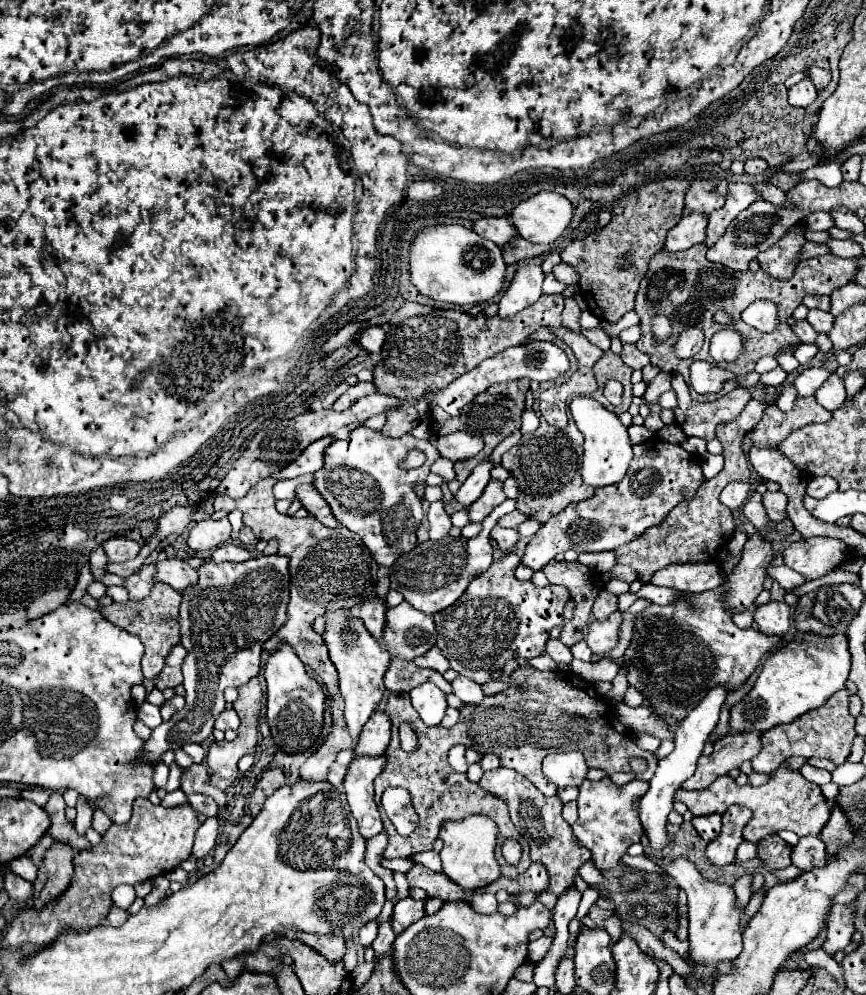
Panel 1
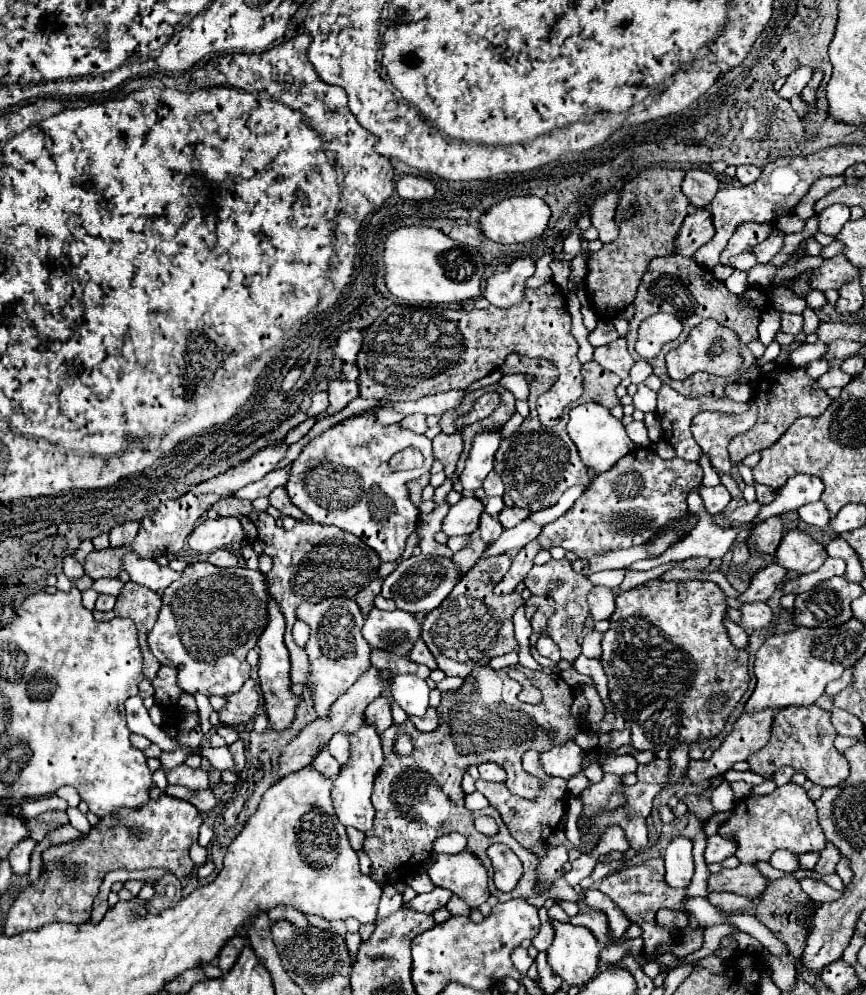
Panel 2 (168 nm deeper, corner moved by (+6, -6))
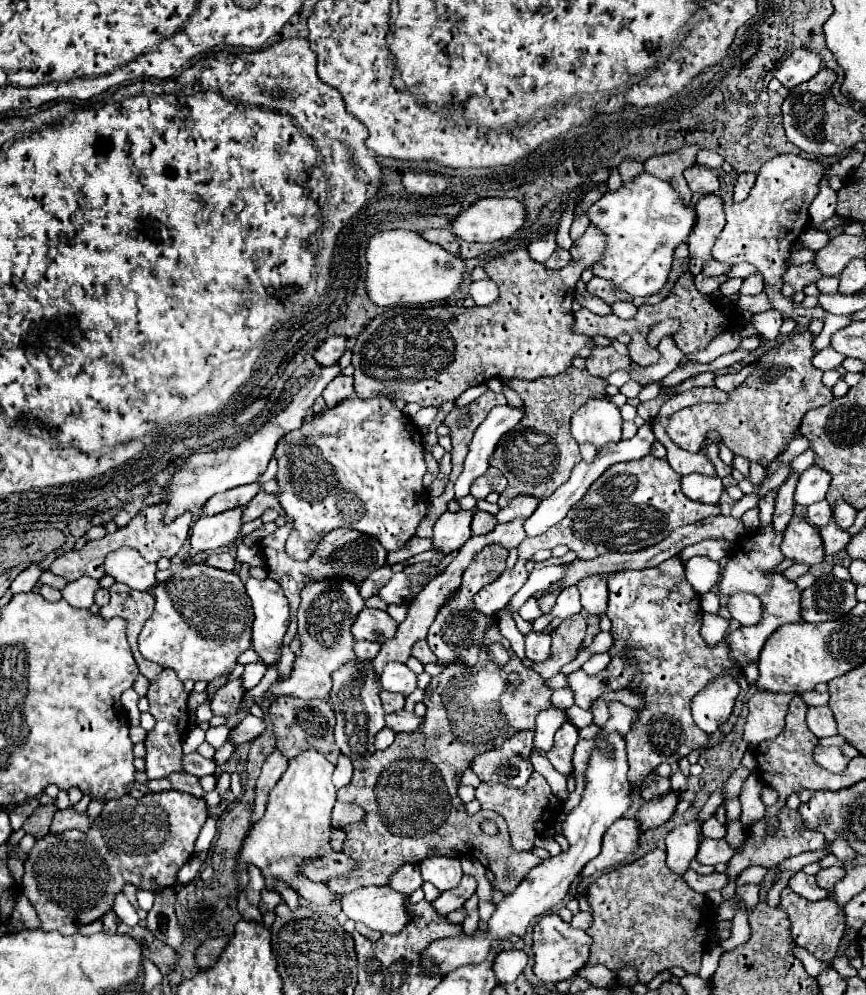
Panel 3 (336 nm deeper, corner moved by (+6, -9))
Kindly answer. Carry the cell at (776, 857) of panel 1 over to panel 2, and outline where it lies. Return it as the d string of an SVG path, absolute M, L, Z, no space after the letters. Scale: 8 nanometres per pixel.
M738 865L736 869L722 869L708 877L708 891L738 893L748 899L758 899L766 889L768 879L754 865Z

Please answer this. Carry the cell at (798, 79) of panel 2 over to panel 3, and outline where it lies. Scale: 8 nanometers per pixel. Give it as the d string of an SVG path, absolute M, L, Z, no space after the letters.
M796 50L776 70L776 78L782 82L782 86L786 86L788 90L792 90L798 84L810 80L814 74L818 74L820 68L822 68L822 60L814 52Z

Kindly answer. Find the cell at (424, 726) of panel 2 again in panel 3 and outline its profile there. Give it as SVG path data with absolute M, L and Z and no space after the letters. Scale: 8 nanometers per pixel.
M398 710L392 714L386 714L386 726L390 726L394 732L414 732L424 724L422 716L416 716L414 712Z

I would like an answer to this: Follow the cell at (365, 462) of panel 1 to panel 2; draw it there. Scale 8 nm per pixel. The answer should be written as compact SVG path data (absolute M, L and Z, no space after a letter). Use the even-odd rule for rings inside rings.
M364 411L332 425L304 445L302 453L292 461L286 493L314 523L336 525L346 533L362 537L382 561L398 561L420 515L408 497L406 483L430 471L432 459L432 441L426 435L416 435L400 423L382 425L374 411ZM408 447L420 449L424 465L414 471L392 471L388 465L390 457Z

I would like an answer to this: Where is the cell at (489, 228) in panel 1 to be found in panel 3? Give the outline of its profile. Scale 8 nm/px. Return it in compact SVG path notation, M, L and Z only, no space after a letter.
M440 228L440 230L424 230L422 236L426 240L430 240L430 242L440 244L448 252L456 252L458 254L458 250L460 250L460 240L452 234L452 230L446 230L446 228Z

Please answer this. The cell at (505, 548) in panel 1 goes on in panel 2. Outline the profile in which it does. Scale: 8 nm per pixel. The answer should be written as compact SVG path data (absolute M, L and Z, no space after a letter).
M482 513L478 531L480 531L480 537L484 541L496 541L504 529L502 529L502 525L500 525L500 521L496 517L492 517L488 513Z

